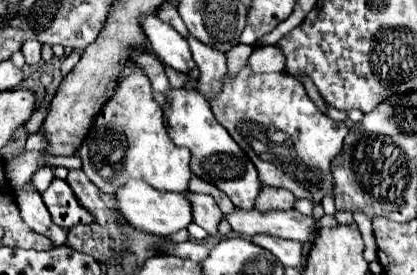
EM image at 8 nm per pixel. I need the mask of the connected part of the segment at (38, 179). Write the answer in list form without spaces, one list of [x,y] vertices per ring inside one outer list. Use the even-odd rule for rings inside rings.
[[[42,166],[42,168],[38,168],[38,170],[34,172],[30,184],[32,184],[32,188],[34,188],[36,192],[42,192],[42,190],[52,182],[52,178],[54,178],[52,168],[50,168],[50,166]]]

